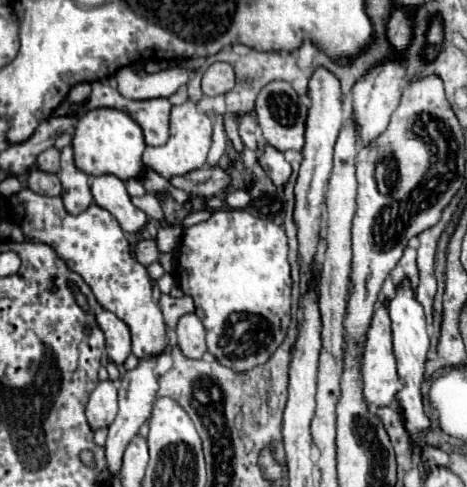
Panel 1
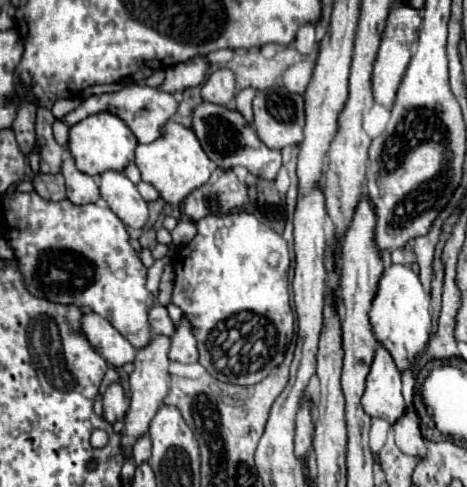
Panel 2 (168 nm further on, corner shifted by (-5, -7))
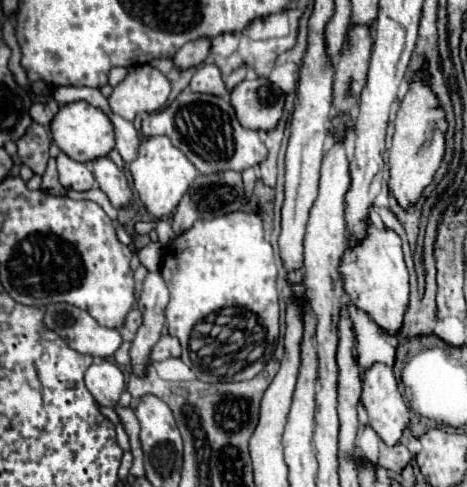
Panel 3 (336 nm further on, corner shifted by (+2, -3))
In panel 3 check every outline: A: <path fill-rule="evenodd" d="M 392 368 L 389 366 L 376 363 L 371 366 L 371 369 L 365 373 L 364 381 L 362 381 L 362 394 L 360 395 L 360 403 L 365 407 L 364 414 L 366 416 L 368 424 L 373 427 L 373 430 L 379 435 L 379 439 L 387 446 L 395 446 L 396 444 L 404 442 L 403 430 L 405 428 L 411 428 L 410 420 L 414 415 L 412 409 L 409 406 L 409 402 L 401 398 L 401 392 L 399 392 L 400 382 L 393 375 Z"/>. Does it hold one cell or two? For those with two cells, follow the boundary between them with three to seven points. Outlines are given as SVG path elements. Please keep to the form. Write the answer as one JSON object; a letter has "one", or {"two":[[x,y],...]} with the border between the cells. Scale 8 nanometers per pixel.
{"A":"one"}

